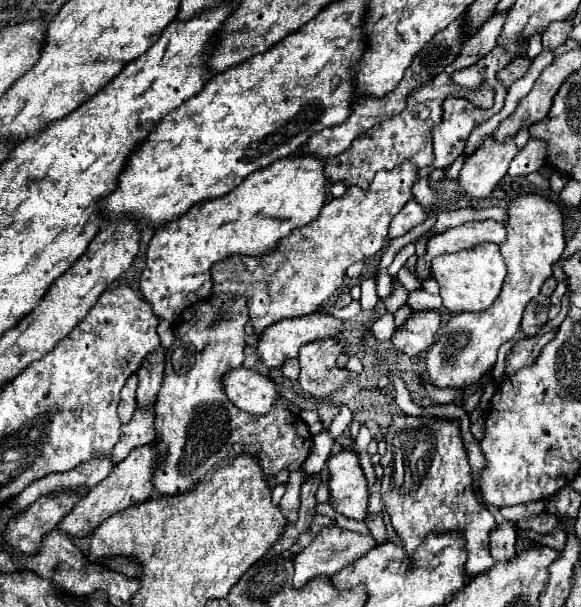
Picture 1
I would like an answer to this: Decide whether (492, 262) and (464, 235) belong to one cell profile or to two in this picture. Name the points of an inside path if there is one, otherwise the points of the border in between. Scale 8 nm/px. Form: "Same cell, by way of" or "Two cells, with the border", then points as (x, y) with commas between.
Two cells, with the border (431, 276), (432, 261), (440, 255), (471, 249), (480, 243), (492, 242), (500, 246)

